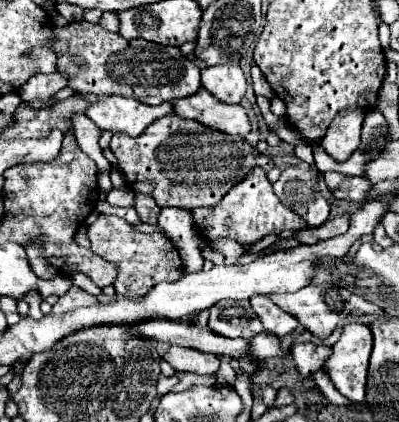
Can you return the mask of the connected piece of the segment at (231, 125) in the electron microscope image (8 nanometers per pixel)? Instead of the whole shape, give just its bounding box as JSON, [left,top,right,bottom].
[172,89,250,137]

